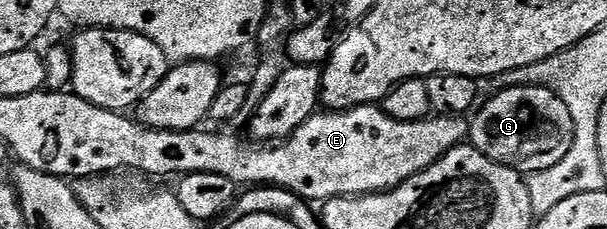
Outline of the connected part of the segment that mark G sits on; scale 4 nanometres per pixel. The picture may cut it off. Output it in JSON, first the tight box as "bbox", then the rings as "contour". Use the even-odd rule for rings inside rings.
{"bbox":[469,86,575,172],"contour":[[[522,86],[507,87],[504,91],[497,92],[487,104],[484,102],[474,112],[475,120],[472,118],[469,123],[469,143],[481,153],[485,153],[485,157],[506,167],[512,167],[517,172],[544,171],[557,165],[557,161],[561,161],[561,157],[569,153],[569,145],[573,145],[575,136],[573,117],[569,117],[569,109],[565,109],[565,101],[561,101],[558,95],[550,91],[548,87]]]}

